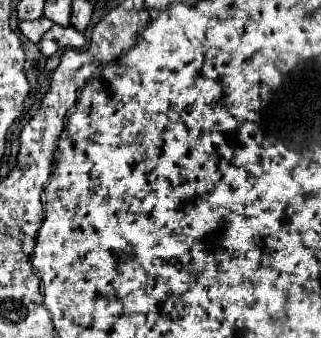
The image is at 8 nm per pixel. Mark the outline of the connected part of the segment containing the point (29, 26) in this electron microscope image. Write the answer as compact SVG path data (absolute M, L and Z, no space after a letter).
M41 17L37 21L21 21L19 23L19 31L33 43L39 43L39 39L43 37L43 33L47 33L47 29L53 25L53 21L49 21L47 17Z

